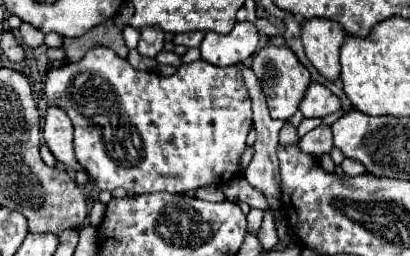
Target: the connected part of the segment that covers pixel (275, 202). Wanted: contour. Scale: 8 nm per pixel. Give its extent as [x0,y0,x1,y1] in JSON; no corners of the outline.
[238,65,282,211]

